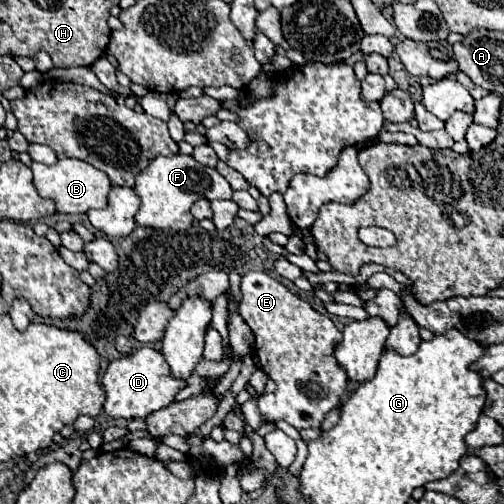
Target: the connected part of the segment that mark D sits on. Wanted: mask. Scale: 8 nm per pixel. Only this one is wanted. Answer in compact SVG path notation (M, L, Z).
M140 347L132 355L112 361L102 377L102 387L106 393L104 411L114 419L144 419L148 413L168 407L176 401L176 395L186 387L186 379L176 379L170 375L170 365L162 351L152 347Z

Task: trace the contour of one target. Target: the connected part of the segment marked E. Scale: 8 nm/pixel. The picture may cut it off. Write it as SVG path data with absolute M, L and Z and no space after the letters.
M250 271L240 283L240 315L254 333L254 355L260 369L276 383L272 395L260 395L258 408L268 421L284 419L296 429L318 429L324 415L346 393L348 375L334 351L342 341L336 325L294 295L266 271Z

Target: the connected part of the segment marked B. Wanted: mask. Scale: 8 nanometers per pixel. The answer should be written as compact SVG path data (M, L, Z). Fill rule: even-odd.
M60 159L54 165L32 163L30 169L34 173L34 185L38 193L54 199L58 213L86 213L90 209L104 209L104 205L108 205L108 191L112 187L110 177L90 163L80 159Z

